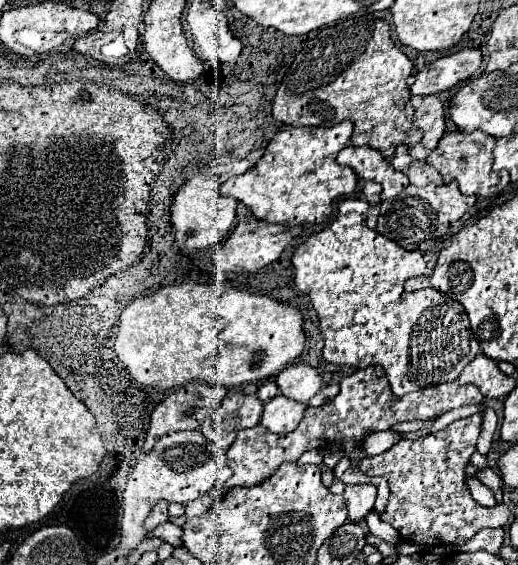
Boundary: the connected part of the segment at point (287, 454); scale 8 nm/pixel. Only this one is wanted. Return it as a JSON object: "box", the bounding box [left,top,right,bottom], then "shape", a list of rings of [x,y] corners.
{"box":[224,367,484,489],"shape":[[[382,367],[360,369],[342,379],[340,393],[332,401],[316,409],[308,407],[306,417],[298,425],[296,431],[286,433],[286,435],[276,435],[276,433],[270,433],[262,425],[242,429],[234,445],[228,449],[228,467],[234,471],[234,475],[224,483],[224,487],[232,489],[232,487],[250,487],[254,483],[262,483],[280,463],[296,461],[306,451],[312,451],[312,449],[324,451],[334,445],[340,447],[350,439],[362,441],[364,435],[368,435],[368,431],[386,431],[400,421],[412,421],[412,419],[426,421],[450,409],[458,409],[462,405],[482,403],[482,399],[484,397],[478,391],[478,387],[460,385],[458,381],[426,387],[422,391],[414,391],[396,399],[396,395],[390,391],[390,383]]]}

